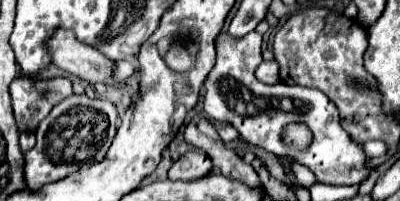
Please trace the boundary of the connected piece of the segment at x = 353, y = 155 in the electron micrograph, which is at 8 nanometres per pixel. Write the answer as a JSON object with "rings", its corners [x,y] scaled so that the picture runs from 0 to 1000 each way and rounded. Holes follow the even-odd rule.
{"rings":[[[555,154],[540,184],[540,323],[510,403],[510,552],[550,612],[585,622],[600,672],[655,731],[690,781],[730,781],[755,821],[775,831],[800,910],[815,920],[890,920],[910,900],[925,851],[910,831],[915,771],[905,721],[885,711],[845,602],[840,522],[810,483],[800,443],[770,433],[670,433],[635,383],[635,343],[650,294],[655,174],[625,154],[610,184],[580,184]],[[755,602],[780,652],[775,721],[750,751],[710,711],[715,612]]]}

